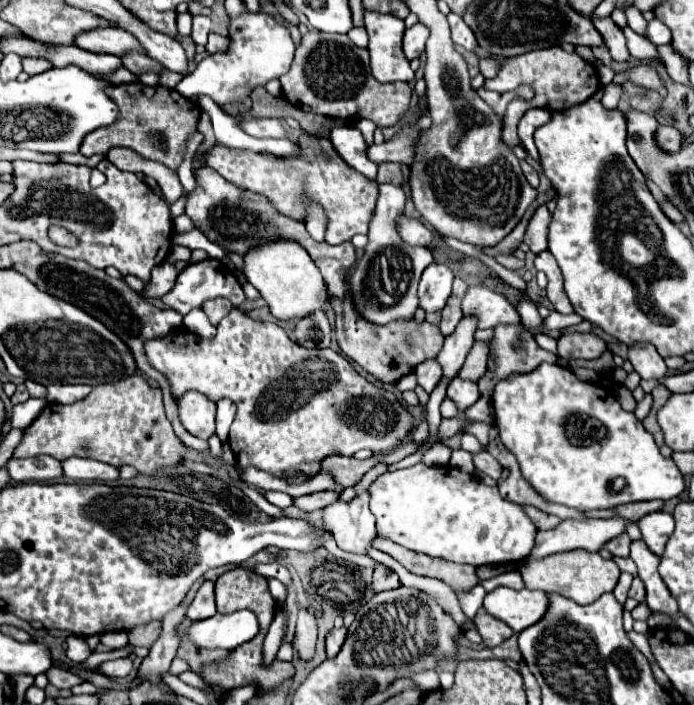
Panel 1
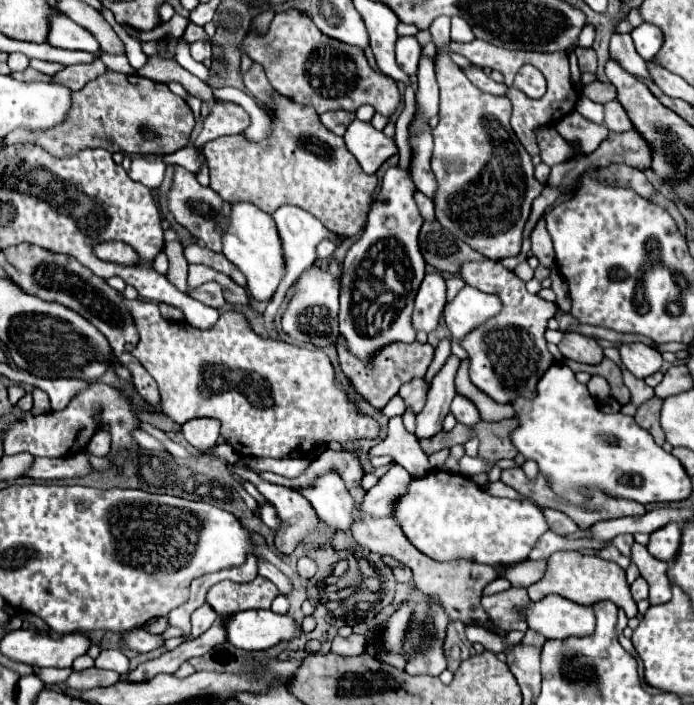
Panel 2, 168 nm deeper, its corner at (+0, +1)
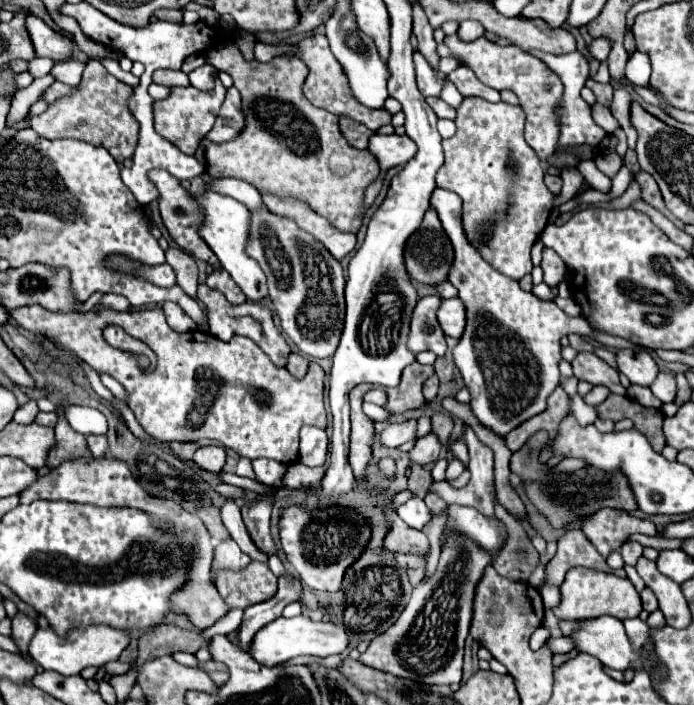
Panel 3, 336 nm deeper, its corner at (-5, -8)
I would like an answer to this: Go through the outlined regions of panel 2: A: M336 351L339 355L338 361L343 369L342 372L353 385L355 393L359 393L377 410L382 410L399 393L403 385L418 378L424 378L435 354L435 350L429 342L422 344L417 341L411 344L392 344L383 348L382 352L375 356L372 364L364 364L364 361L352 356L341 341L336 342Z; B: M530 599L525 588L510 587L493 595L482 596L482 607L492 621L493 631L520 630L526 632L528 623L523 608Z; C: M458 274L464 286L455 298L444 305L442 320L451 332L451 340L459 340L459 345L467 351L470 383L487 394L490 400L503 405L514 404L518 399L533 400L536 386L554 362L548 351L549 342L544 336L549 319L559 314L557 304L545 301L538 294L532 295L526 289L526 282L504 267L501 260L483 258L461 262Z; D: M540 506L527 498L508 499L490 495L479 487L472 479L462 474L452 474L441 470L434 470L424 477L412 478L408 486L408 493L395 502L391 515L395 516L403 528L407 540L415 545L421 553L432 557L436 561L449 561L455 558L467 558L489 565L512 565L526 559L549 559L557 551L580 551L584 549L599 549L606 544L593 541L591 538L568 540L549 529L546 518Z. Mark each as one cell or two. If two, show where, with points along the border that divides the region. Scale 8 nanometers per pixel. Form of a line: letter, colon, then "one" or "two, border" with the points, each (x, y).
A: one
B: one
C: two, border (464, 284), (495, 295), (500, 307), (495, 314), (471, 329), (460, 340)
D: two, border (548, 528), (534, 543), (528, 552), (528, 558)

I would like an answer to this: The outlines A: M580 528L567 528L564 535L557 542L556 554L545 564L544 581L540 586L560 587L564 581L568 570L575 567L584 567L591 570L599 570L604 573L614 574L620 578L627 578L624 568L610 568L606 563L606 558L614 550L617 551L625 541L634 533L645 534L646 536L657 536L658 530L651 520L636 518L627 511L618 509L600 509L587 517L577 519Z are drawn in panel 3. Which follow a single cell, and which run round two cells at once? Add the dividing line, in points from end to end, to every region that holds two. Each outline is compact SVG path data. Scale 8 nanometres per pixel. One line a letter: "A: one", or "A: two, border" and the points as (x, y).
A: two, border (581, 529), (585, 537), (605, 559)

